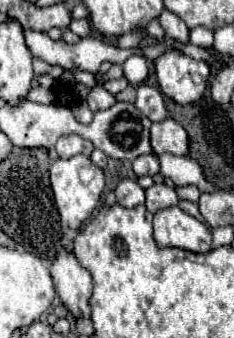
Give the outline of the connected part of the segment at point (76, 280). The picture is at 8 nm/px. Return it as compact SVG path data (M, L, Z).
M60 249L52 263L52 279L62 303L76 318L89 318L91 314L90 297L92 297L92 277L78 265L72 253Z

